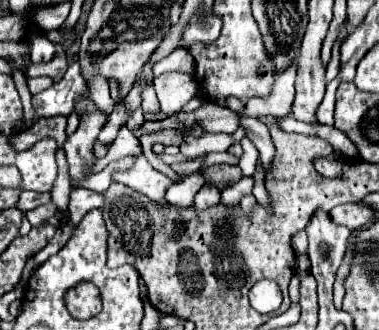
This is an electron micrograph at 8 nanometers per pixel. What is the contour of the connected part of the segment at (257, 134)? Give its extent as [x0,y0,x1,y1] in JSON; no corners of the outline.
[241,118,275,174]

